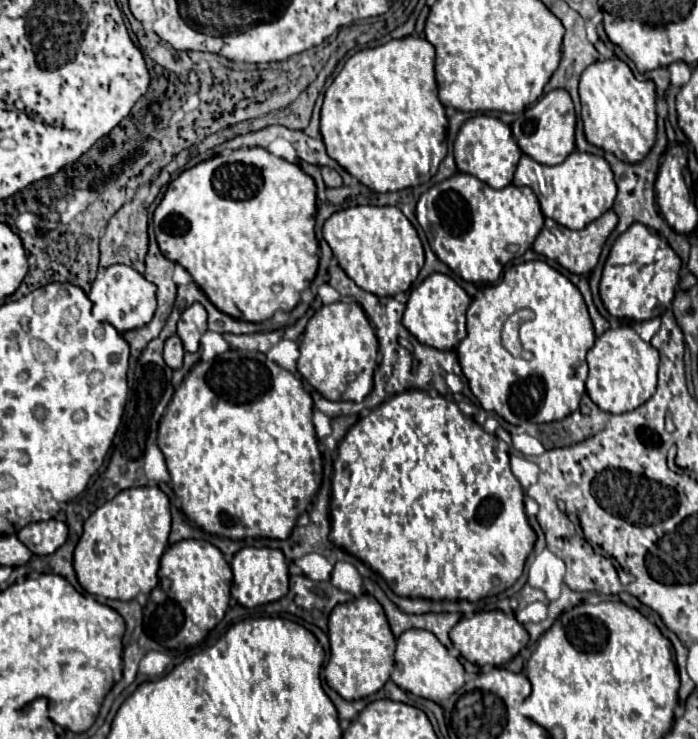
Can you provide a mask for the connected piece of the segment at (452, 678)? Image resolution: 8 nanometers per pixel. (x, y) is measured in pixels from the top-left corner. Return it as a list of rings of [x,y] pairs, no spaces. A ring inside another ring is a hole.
[[[406,630],[398,638],[394,660],[396,660],[396,666],[392,672],[392,682],[402,690],[412,692],[414,696],[440,704],[464,686],[466,672],[462,664],[458,662],[458,658],[450,656],[448,650],[438,642],[438,638],[434,638],[434,634],[430,634],[428,630]]]

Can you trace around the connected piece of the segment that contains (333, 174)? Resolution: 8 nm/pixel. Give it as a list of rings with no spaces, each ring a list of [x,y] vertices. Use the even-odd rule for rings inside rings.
[[[322,168],[322,176],[324,176],[324,184],[328,188],[340,188],[342,186],[342,178],[336,170],[330,170],[330,168]]]

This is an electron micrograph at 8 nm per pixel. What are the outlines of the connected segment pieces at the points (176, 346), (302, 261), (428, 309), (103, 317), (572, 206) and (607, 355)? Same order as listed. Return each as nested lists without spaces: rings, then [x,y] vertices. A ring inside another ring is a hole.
[[[172,336],[166,340],[164,344],[164,362],[170,368],[182,368],[182,358],[184,358],[184,348],[182,348],[182,340],[178,336]]]
[[[240,148],[204,160],[172,180],[154,210],[152,222],[162,254],[184,266],[220,312],[246,322],[262,322],[278,310],[290,312],[316,276],[318,242],[314,236],[314,212],[316,186],[298,164],[272,156],[264,148]]]
[[[430,274],[418,288],[408,296],[402,324],[406,330],[422,344],[438,350],[454,350],[458,342],[466,336],[466,310],[470,306],[470,296],[446,274]]]
[[[114,264],[106,268],[104,274],[100,274],[92,282],[92,290],[88,292],[88,298],[92,302],[92,314],[100,322],[106,322],[114,326],[120,334],[140,328],[148,324],[156,312],[156,296],[154,296],[154,284],[148,282],[140,272],[136,272],[130,266]]]
[[[572,154],[568,158],[576,158],[576,166],[538,166],[530,156],[522,156],[514,174],[512,184],[514,186],[528,186],[532,188],[538,196],[540,196],[540,206],[542,206],[542,214],[546,218],[556,220],[558,224],[570,228],[570,230],[582,230],[586,224],[590,224],[592,220],[600,218],[604,212],[608,212],[614,204],[614,194],[616,194],[616,186],[614,186],[614,174],[608,166],[608,162],[602,156],[594,156],[594,166],[590,166],[590,154]]]
[[[630,326],[610,328],[596,344],[588,350],[590,374],[586,380],[586,392],[592,402],[610,414],[632,412],[642,406],[656,390],[656,372],[658,372],[658,350],[644,342],[636,330]]]

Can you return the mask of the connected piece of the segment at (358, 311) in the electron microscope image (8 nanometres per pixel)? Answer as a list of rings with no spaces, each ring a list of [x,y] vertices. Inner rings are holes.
[[[334,302],[308,320],[300,342],[298,372],[328,400],[362,402],[372,390],[376,360],[378,340],[364,310],[356,302]]]

